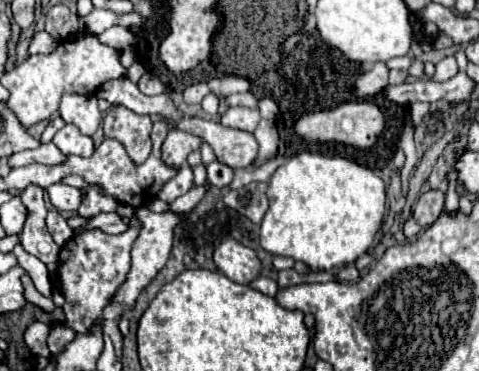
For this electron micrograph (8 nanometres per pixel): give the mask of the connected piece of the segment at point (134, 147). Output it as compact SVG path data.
M111 106L103 120L107 138L119 140L135 162L143 162L151 152L151 118L139 116L125 106Z

